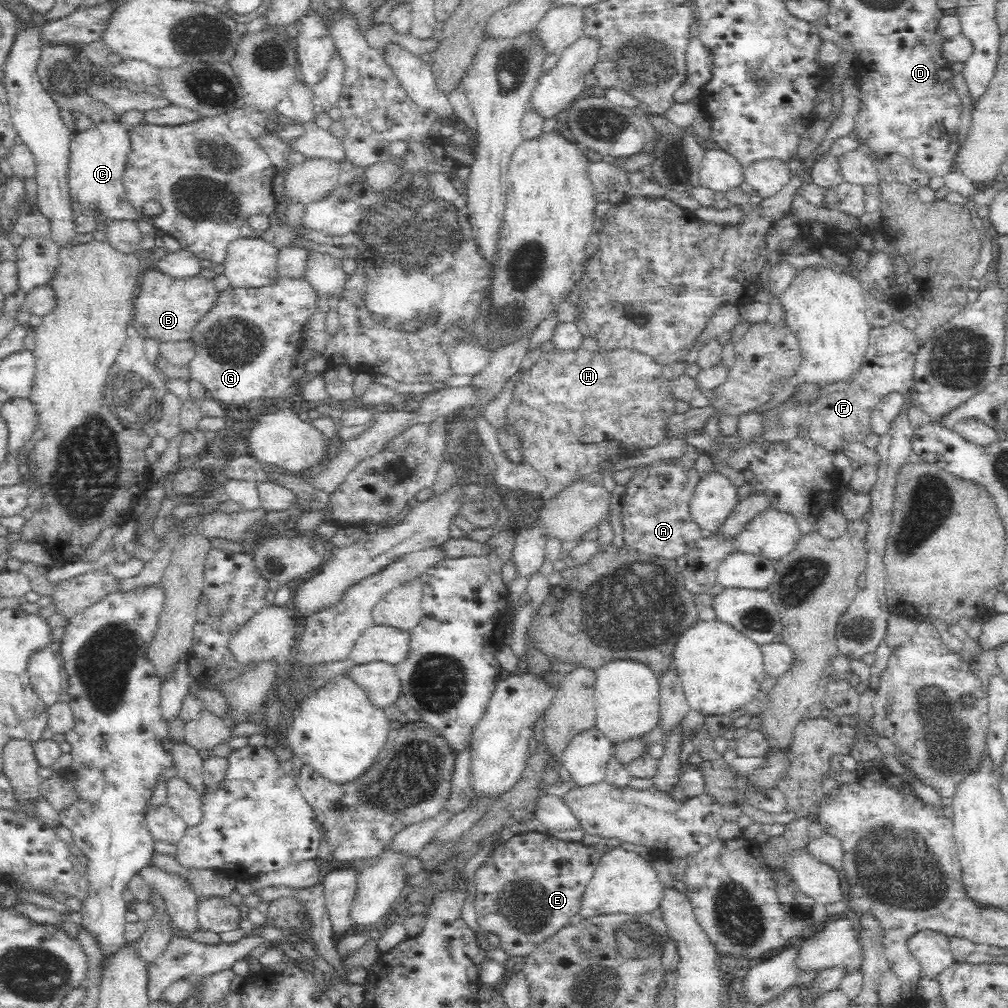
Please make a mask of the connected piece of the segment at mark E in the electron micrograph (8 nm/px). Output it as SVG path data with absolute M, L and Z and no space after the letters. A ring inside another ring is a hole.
M550 834L513 835L497 846L475 872L474 909L479 927L484 933L496 934L500 938L498 946L510 957L528 956L541 942L568 926L570 918L579 911L583 892L594 874L597 862L602 858L602 852L601 848L594 848L594 845L565 842ZM516 882L524 884L524 886L518 886L518 900L516 900L516 894L512 894L512 888Z

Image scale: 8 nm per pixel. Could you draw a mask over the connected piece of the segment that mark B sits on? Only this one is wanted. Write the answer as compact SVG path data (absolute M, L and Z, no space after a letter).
M150 268L140 278L130 324L137 328L144 340L152 338L161 343L188 341L198 321L215 305L219 294L213 279L201 275L176 279Z

